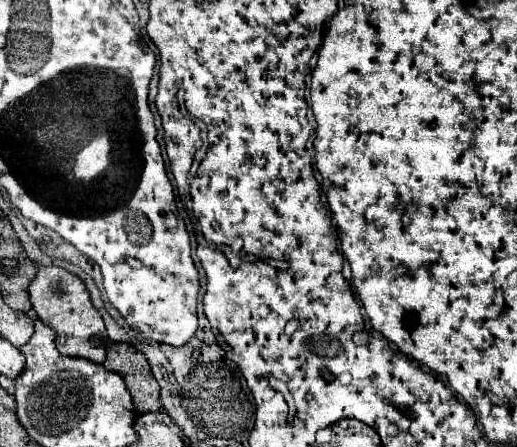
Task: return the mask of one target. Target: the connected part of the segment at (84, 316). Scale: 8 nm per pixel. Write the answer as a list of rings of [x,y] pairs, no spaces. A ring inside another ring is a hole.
[[[42,266],[36,274],[36,278],[30,282],[28,294],[30,294],[30,302],[32,302],[32,308],[36,310],[38,318],[56,332],[58,344],[64,346],[66,356],[86,358],[96,364],[104,362],[106,342],[108,342],[106,330],[104,330],[104,320],[98,314],[98,310],[94,308],[94,304],[90,302],[90,294],[86,290],[84,282],[76,274],[72,274],[60,266]]]

